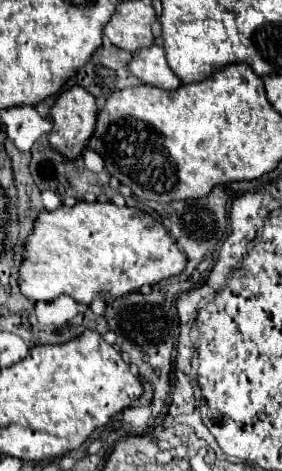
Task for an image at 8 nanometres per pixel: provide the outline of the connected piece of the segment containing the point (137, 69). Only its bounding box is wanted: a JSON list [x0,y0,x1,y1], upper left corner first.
[128,45,182,89]

